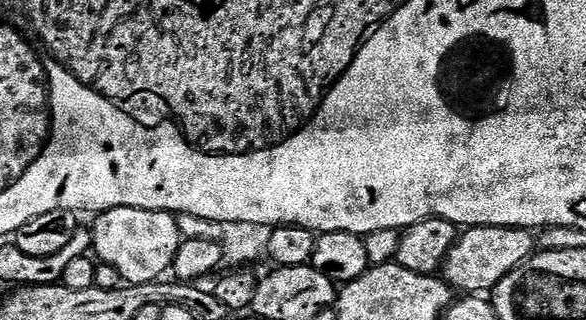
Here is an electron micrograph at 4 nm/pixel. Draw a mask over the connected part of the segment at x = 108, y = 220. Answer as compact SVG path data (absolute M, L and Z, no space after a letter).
M116 207L100 212L94 219L97 220L91 224L92 254L100 262L118 270L119 277L126 284L156 283L170 274L175 253L179 253L179 245L183 238L174 212Z

